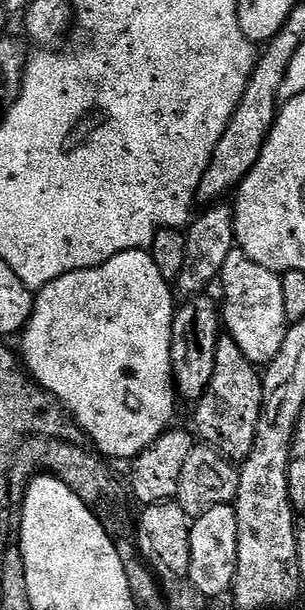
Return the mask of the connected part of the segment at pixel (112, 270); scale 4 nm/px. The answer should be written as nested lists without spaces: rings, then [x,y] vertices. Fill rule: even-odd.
[[[146,250],[120,252],[102,266],[68,272],[37,291],[34,311],[30,321],[26,323],[25,330],[20,335],[20,341],[22,341],[20,354],[24,359],[25,369],[42,389],[53,394],[62,403],[68,411],[69,417],[71,414],[82,425],[83,432],[98,445],[97,453],[107,459],[127,458],[127,460],[133,460],[140,452],[144,452],[144,448],[151,446],[165,430],[171,429],[175,425],[174,413],[178,410],[180,398],[176,393],[174,369],[172,368],[172,324],[176,309],[174,298],[176,299],[176,294],[171,283],[164,276],[160,276],[160,268],[156,268],[156,260],[152,260],[152,256]]]

